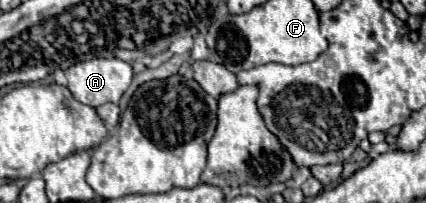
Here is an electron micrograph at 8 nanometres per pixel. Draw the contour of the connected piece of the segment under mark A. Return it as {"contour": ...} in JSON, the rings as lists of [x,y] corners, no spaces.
{"contour":[[[92,58],[66,70],[68,90],[92,108],[106,102],[118,104],[132,82],[132,66],[120,58]]]}

